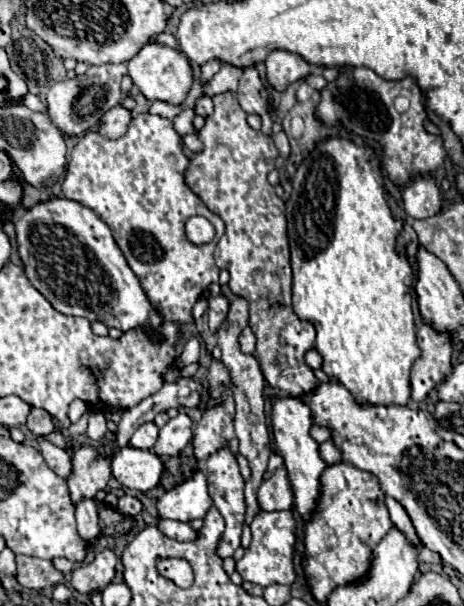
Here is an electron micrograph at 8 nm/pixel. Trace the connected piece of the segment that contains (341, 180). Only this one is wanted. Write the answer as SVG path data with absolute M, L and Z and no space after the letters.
M331 136L323 138L315 144L315 148L309 152L309 156L299 164L295 178L293 178L293 192L285 204L285 216L287 216L287 230L289 230L289 246L291 246L291 268L293 268L293 310L299 318L309 320L315 326L317 340L315 348L323 356L323 372L329 376L339 378L339 382L359 400L359 402L371 402L371 404L407 404L409 402L409 368L413 366L413 360L421 354L415 342L415 318L411 310L411 290L413 290L413 270L403 250L397 246L397 238L403 232L403 220L395 218L387 190L383 184L381 168L377 152L369 146L357 146L353 140Z

